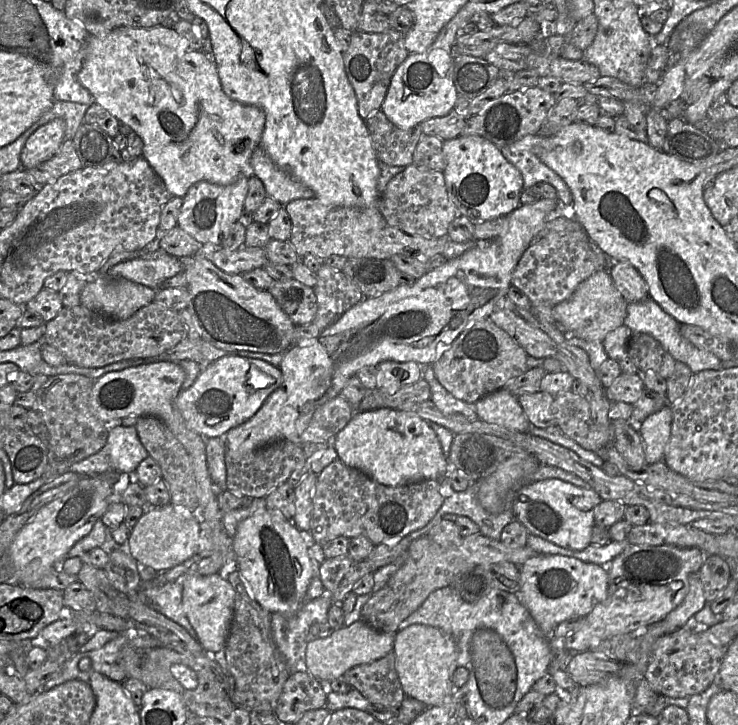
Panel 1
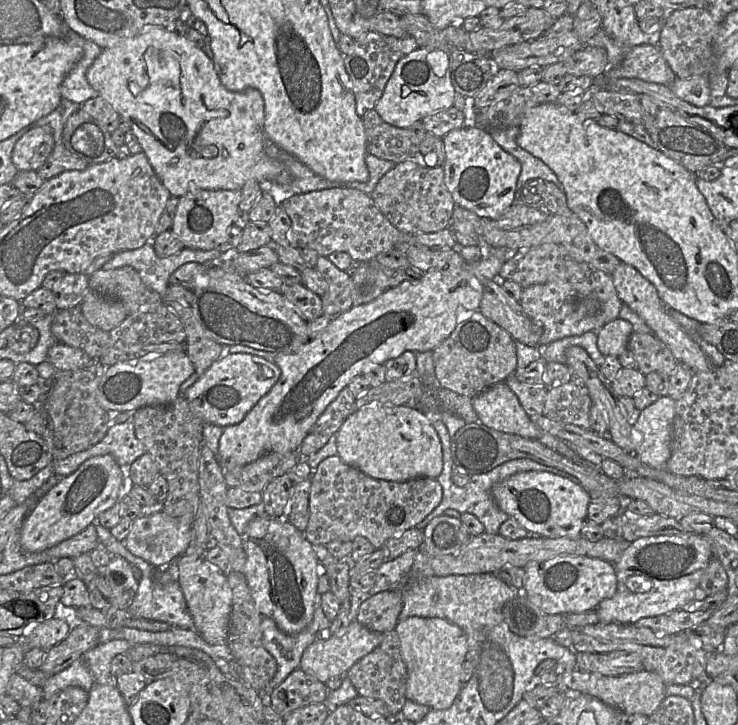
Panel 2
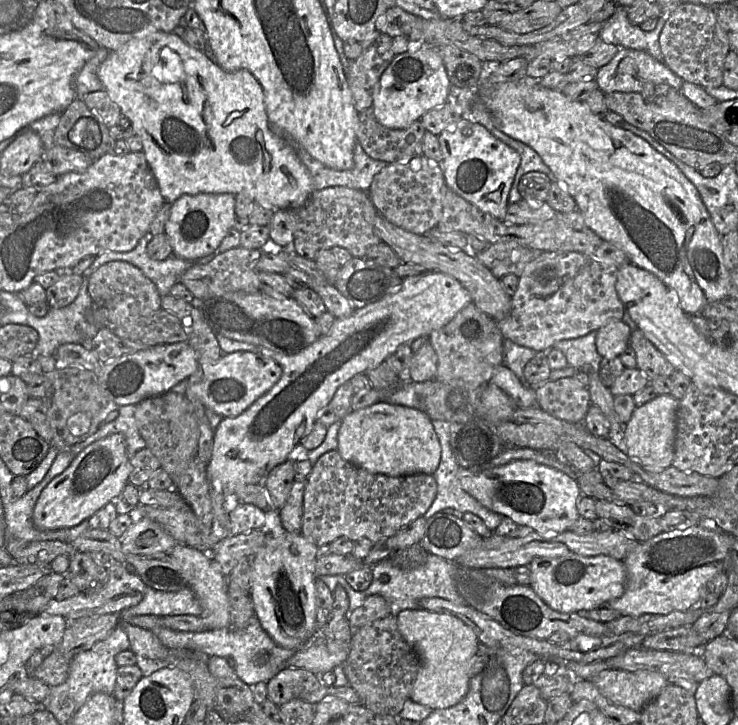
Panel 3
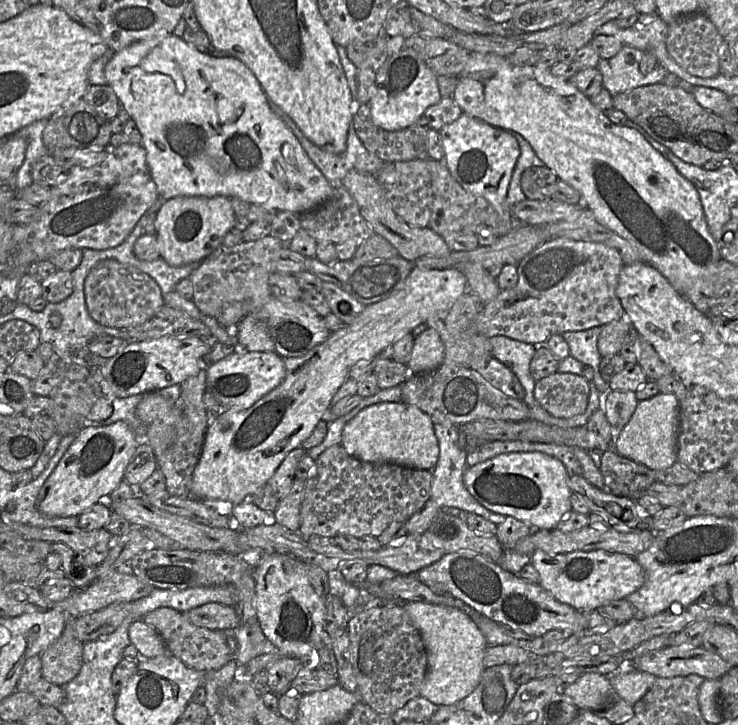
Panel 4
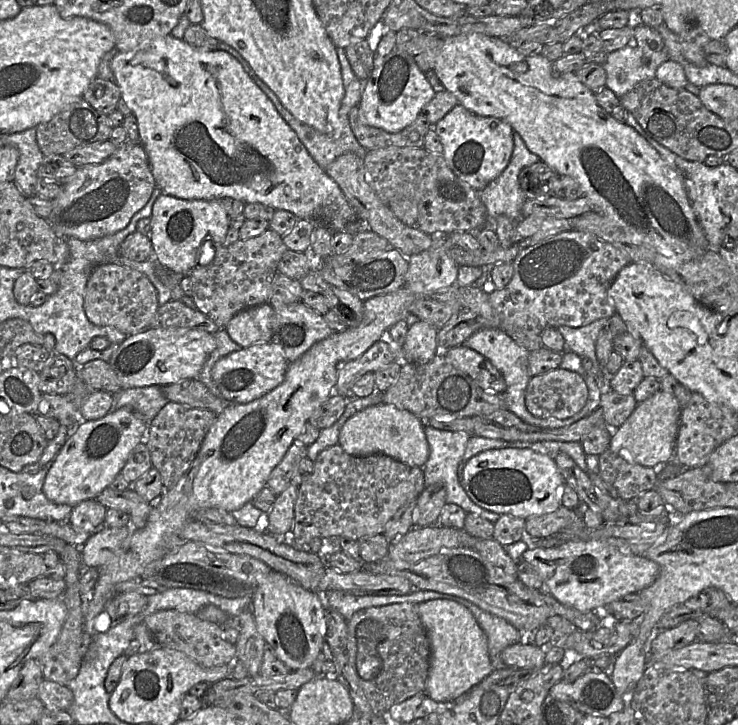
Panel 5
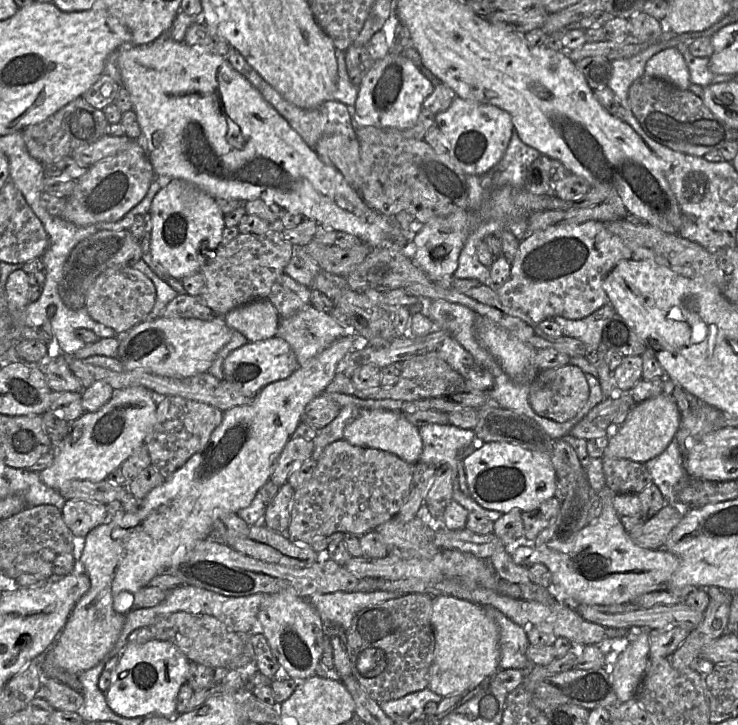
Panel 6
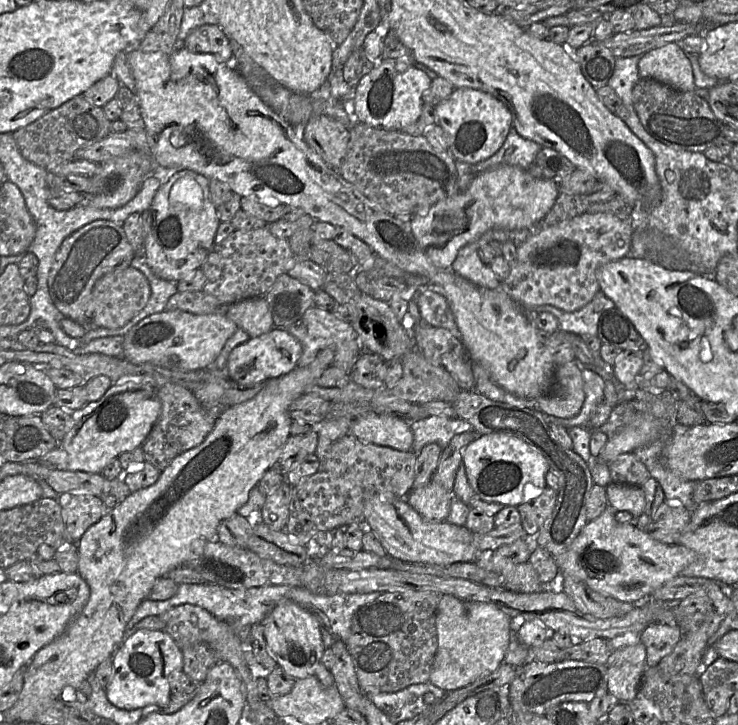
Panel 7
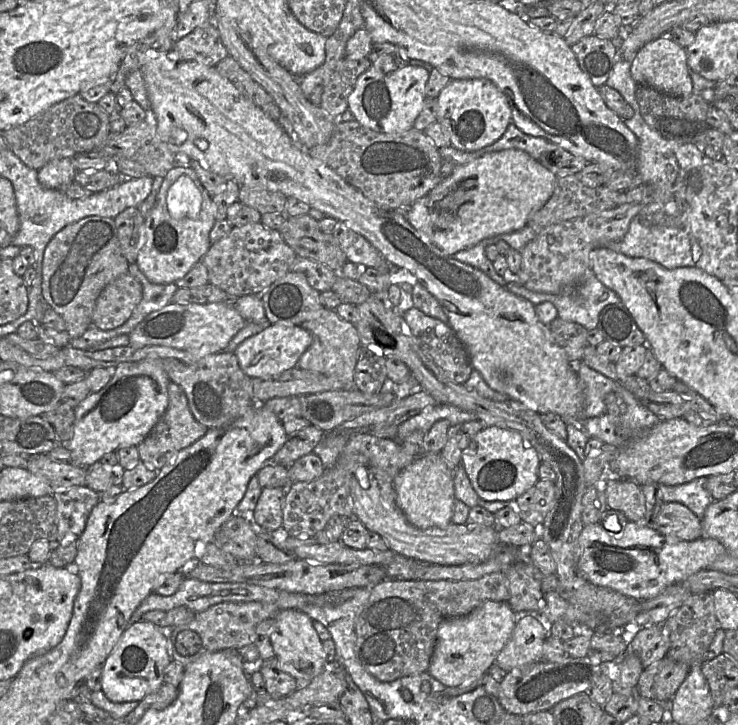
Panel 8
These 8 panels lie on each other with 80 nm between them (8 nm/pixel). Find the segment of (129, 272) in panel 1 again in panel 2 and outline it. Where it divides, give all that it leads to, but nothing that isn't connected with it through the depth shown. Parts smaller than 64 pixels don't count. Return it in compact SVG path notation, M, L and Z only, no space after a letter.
M152 236L138 249L116 253L102 269L110 270L130 266L139 273L148 288L163 297L169 287L170 276L179 267L192 262L208 263L221 255L217 248L209 251L184 248L174 255L160 257L153 249L154 239L155 236Z

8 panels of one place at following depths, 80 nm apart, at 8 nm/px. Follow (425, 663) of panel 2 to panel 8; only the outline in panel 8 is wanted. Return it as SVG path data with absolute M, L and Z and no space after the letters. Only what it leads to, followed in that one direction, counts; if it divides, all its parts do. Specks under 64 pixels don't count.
M488 600L466 616L444 619L437 632L437 642L428 673L446 687L466 686L483 678L509 641L517 621L508 602Z

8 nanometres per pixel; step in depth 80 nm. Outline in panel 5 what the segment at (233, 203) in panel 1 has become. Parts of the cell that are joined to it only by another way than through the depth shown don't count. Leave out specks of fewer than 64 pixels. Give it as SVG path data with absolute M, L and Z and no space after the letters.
M162 193L156 199L152 208L150 219L151 219L151 231L149 237L153 247L154 260L158 265L162 266L163 268L166 268L168 271L170 271L170 273L174 273L174 274L189 274L196 266L199 266L198 261L200 260L202 252L205 254L205 258L206 258L205 252L208 252L208 250L209 252L211 252L211 249L222 245L225 240L227 231L230 228L229 226L230 217L225 211L225 209L223 208L221 200L181 199L164 193Z

